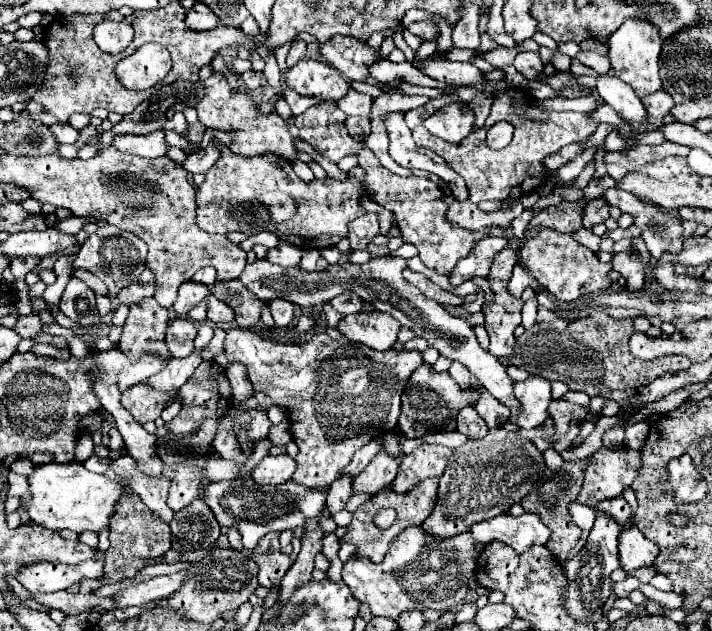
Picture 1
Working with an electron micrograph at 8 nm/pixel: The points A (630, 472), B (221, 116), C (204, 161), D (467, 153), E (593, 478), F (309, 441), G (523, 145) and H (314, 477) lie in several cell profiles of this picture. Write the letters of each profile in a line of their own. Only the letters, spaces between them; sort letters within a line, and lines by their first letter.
A E
B
C
D G
F H

